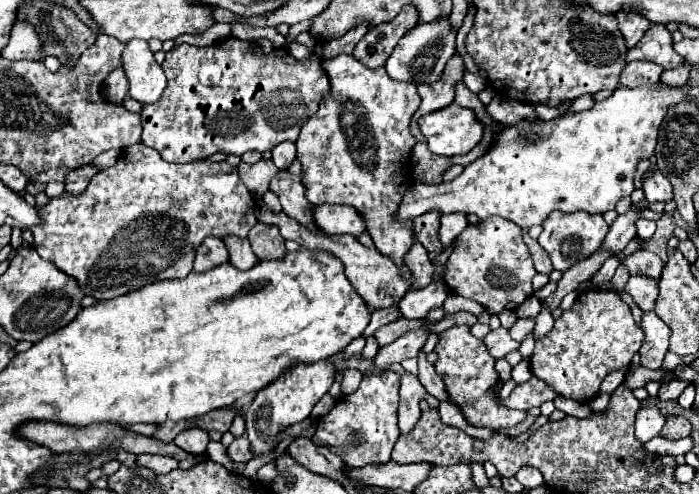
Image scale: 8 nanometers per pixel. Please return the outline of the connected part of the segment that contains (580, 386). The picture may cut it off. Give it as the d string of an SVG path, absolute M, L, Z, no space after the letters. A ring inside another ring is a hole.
M587 290L571 310L565 310L555 326L543 338L537 338L531 356L531 372L553 386L561 396L579 402L589 402L599 394L599 384L609 370L629 366L643 342L643 330L635 324L629 304L625 304L613 290Z

